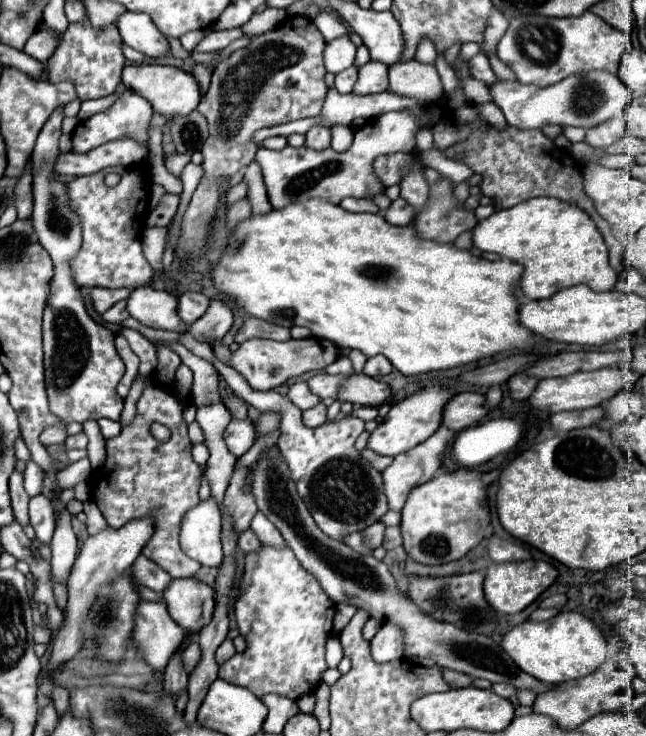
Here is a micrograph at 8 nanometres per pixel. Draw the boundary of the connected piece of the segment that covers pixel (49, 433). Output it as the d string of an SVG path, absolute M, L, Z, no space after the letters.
M46 427L46 431L42 431L40 441L44 447L54 445L54 443L64 443L66 441L66 429L64 427Z

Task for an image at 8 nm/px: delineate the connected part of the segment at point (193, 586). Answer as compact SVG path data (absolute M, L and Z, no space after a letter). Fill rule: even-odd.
M174 579L164 593L170 617L190 635L190 639L212 621L214 591L196 579Z

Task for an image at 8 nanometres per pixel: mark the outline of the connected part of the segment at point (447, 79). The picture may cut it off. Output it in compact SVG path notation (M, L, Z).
M442 51L442 53L438 53L438 57L436 57L434 65L436 65L436 69L438 69L438 75L440 75L440 79L442 79L444 91L446 91L446 93L454 91L454 89L458 87L458 79L456 79L456 73L454 73L454 69L452 69L452 67L446 63L444 51Z

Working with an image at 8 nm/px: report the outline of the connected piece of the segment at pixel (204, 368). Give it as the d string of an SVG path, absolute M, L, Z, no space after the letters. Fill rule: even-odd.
M166 343L168 347L174 347L174 351L180 355L182 363L188 365L194 373L194 383L192 383L192 403L196 407L204 407L210 403L220 401L220 391L218 391L218 371L204 359L196 357L190 353L182 343Z

